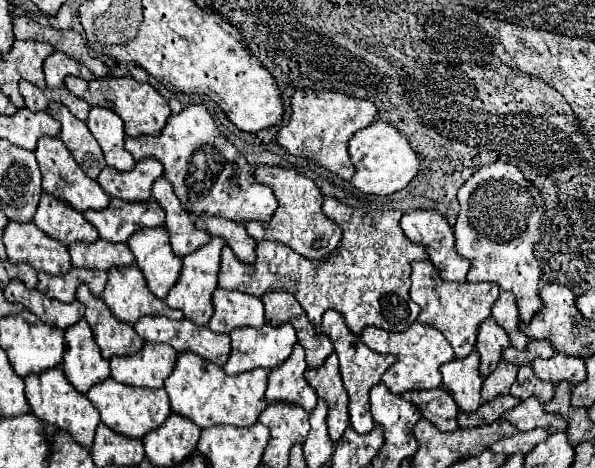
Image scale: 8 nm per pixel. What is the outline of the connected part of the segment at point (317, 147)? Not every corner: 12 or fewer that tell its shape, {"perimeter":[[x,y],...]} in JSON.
{"perimeter":[[296,91],[276,135],[290,155],[350,179],[350,137],[376,105]]}

